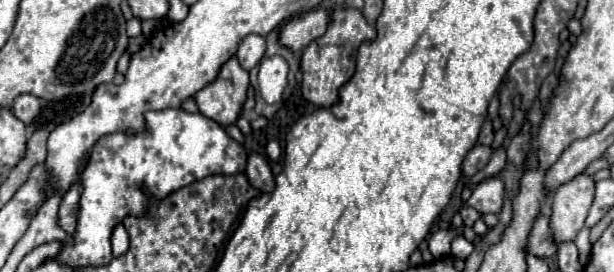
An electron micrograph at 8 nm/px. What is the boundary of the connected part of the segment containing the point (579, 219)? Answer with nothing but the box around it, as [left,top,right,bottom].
[551,175,593,245]

